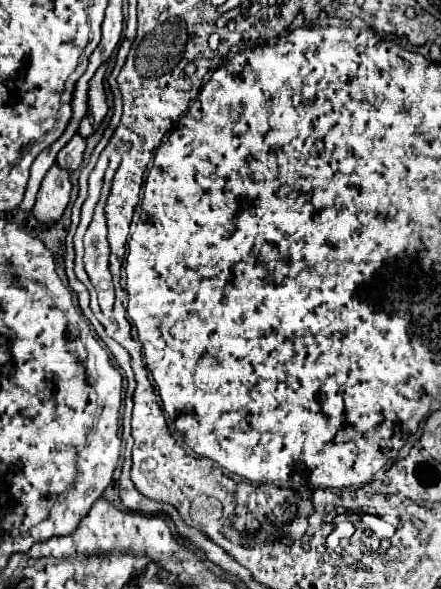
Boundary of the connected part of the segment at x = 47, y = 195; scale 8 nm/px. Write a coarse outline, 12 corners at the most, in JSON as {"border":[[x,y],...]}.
{"border":[[47,171],[31,211],[43,225],[57,223],[69,203],[69,173]]}

